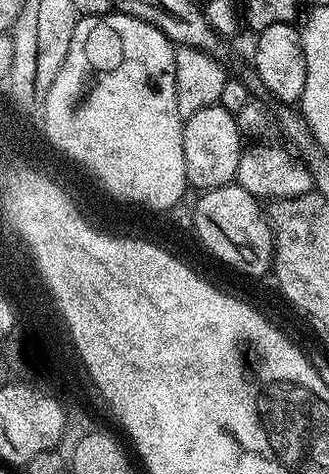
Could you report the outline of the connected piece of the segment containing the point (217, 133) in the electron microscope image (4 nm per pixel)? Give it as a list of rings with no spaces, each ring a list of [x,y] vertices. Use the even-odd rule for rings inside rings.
[[[220,103],[206,106],[206,110],[198,110],[198,114],[187,117],[182,134],[182,154],[189,185],[196,190],[207,190],[233,183],[242,153],[240,143],[242,137],[235,115],[226,111]]]

